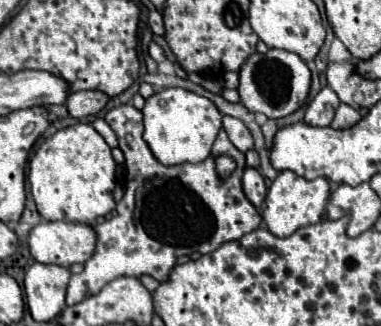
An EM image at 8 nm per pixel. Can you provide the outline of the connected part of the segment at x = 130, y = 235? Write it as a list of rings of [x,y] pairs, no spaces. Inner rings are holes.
[[[131,103],[111,109],[105,115],[105,121],[119,137],[119,149],[125,155],[127,171],[131,171],[131,155],[135,155],[135,175],[139,177],[135,203],[127,209],[123,209],[123,203],[119,203],[115,217],[93,227],[97,233],[95,253],[79,275],[71,275],[67,305],[99,293],[109,281],[123,275],[151,275],[157,281],[165,281],[179,257],[191,255],[193,251],[199,251],[201,255],[211,253],[215,247],[255,231],[263,221],[261,213],[245,197],[241,187],[241,177],[247,167],[245,153],[241,153],[229,141],[223,129],[213,143],[213,155],[229,155],[237,161],[237,171],[229,179],[221,179],[217,175],[213,157],[207,157],[197,165],[161,165],[151,153],[149,145],[143,141],[143,113]]]

